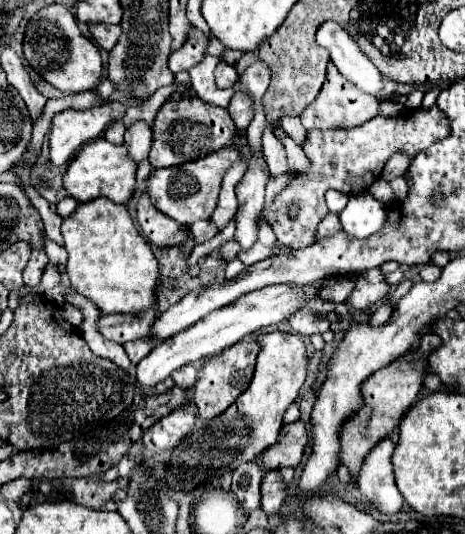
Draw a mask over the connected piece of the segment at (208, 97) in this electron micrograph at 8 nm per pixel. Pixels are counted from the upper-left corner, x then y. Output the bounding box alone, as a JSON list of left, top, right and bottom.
[189,56,235,108]

